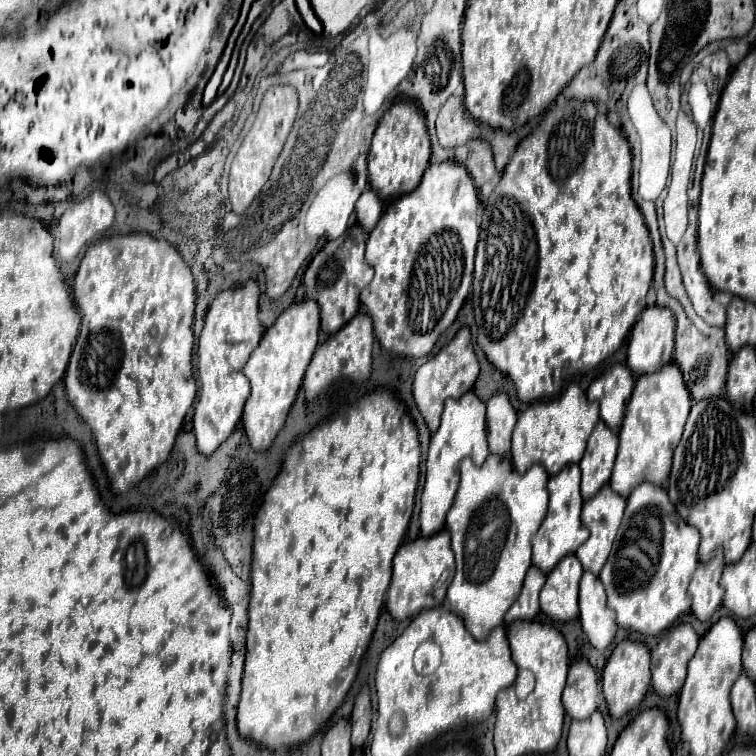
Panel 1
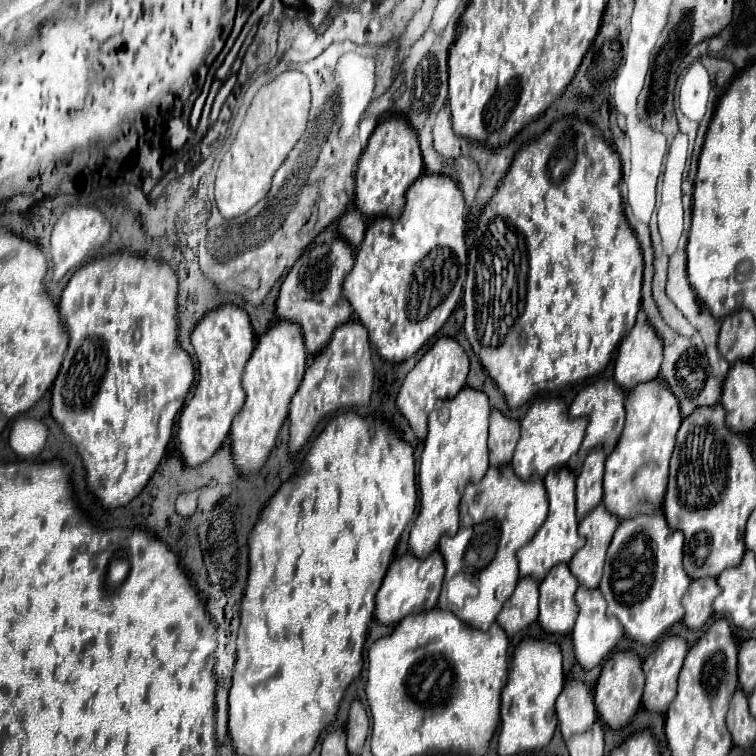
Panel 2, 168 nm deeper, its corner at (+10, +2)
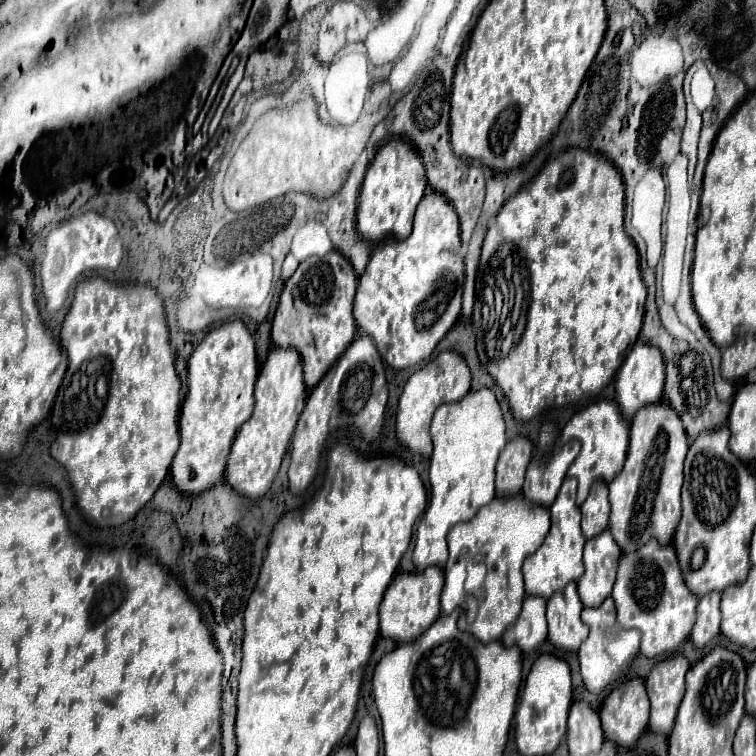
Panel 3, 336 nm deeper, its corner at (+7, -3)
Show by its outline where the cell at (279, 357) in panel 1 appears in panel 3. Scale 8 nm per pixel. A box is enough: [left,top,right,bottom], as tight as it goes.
[224,349,306,499]

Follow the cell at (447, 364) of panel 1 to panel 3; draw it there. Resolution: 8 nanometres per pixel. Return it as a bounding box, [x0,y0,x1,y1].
[396,351,470,457]

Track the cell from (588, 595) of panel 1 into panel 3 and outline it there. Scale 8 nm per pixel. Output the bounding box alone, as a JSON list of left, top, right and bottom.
[578,597,640,693]

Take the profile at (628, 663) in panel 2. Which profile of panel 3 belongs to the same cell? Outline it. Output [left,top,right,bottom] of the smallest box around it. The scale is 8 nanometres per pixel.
[600,679,650,747]

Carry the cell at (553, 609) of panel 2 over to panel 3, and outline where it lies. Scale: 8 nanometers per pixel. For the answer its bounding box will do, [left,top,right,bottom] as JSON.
[548,583,588,651]

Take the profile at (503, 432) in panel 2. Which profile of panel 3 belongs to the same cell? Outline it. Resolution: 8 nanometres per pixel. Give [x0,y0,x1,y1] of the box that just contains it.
[496,437,532,497]

